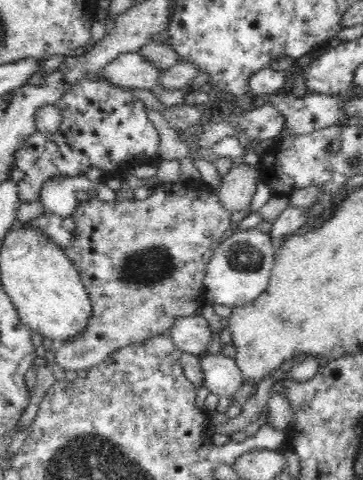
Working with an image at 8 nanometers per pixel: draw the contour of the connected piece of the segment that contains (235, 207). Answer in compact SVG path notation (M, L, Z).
M241 163L232 167L222 177L217 189L221 206L231 212L239 212L249 207L259 182L260 172L255 166Z

